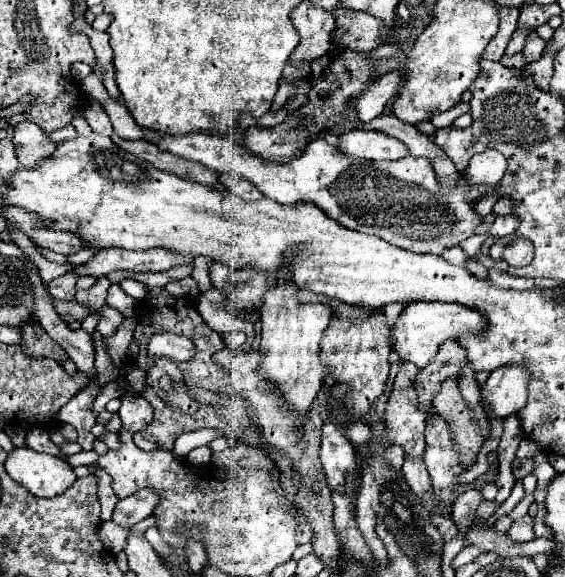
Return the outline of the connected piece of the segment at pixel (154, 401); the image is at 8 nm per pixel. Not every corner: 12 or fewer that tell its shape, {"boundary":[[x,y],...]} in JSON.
{"boundary":[[147,383],[141,391],[155,409],[151,425],[133,435],[145,451],[171,451],[181,433],[215,429],[217,407],[185,415]]}

